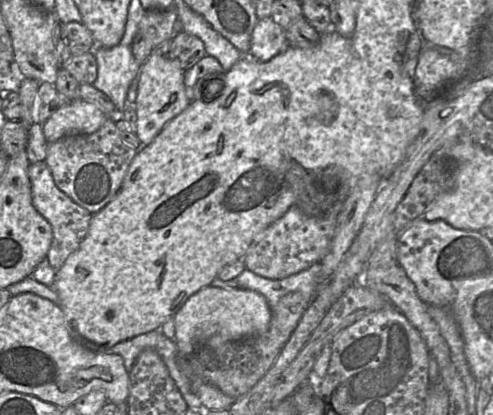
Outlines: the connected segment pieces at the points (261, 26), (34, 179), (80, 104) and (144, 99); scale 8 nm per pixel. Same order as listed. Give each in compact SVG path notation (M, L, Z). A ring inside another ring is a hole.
M271 17L259 19L251 35L250 54L267 62L289 47L284 30Z
M45 161L30 164L29 177L32 185L32 199L35 208L52 226L53 239L47 258L51 266L59 270L67 258L79 247L85 238L92 214L74 202L65 192L60 190L53 179Z
M75 99L60 106L43 123L43 132L46 140L51 143L64 136L93 133L107 118L95 104Z
M171 39L165 40L153 48L151 54L140 68L135 110L137 122L135 133L141 141L141 146L151 143L164 128L165 124L184 111L191 99L184 85L184 73L179 60L169 56Z

